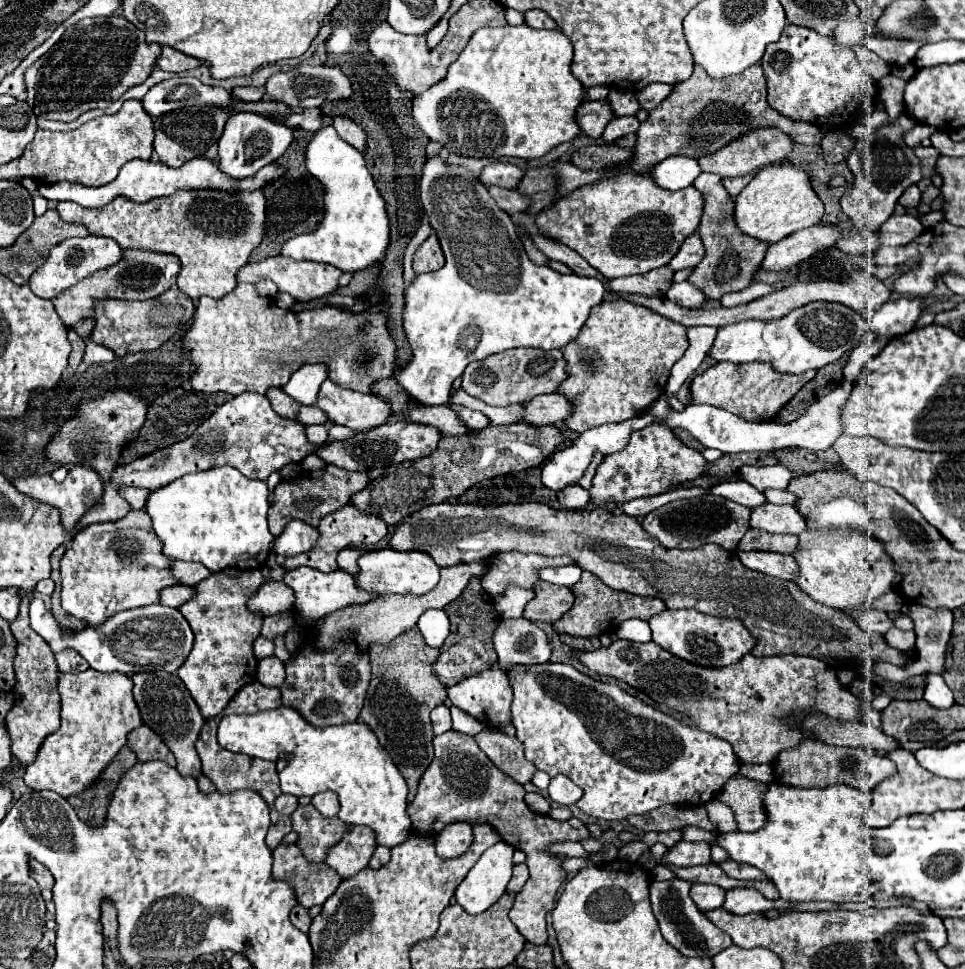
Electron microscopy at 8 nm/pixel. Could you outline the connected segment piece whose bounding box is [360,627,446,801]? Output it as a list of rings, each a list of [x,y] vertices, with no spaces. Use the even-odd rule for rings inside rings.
[[[418,627],[404,631],[386,645],[374,643],[370,647],[368,655],[372,663],[372,679],[360,717],[374,729],[380,745],[390,753],[396,767],[404,775],[410,791],[408,801],[412,801],[424,769],[432,763],[434,733],[430,711],[446,701],[446,687],[432,673],[432,663],[440,651],[426,645]]]

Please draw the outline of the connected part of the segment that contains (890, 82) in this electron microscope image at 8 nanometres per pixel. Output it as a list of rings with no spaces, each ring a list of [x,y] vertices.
[[[886,75],[878,81],[880,97],[884,97],[884,109],[890,113],[890,121],[894,121],[904,111],[904,87],[906,79],[896,75]]]

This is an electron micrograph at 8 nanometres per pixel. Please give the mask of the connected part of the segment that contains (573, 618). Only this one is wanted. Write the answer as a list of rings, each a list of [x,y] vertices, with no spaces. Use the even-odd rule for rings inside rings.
[[[588,571],[582,573],[580,581],[572,587],[572,593],[574,593],[574,605],[556,623],[552,623],[552,629],[556,633],[568,633],[574,637],[600,637],[602,633],[614,633],[616,627],[626,619],[648,621],[652,615],[662,613],[666,609],[664,601],[656,597],[640,597],[640,595],[628,595],[628,593],[614,591]]]

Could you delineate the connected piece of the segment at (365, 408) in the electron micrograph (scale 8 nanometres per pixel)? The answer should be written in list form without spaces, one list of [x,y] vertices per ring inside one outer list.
[[[326,379],[320,385],[318,399],[316,399],[314,407],[320,407],[326,413],[326,419],[330,423],[346,425],[346,427],[350,427],[354,431],[368,431],[368,429],[374,429],[378,425],[384,425],[390,419],[390,405],[382,397],[364,395],[364,393],[358,393],[358,391],[352,391],[352,389],[344,389],[344,387],[336,385],[330,379]]]

